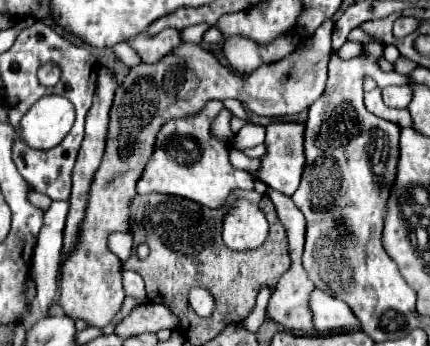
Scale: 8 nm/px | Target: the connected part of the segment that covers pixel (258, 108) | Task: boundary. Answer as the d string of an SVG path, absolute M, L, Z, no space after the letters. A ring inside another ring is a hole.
M325 19L317 29L315 35L305 43L305 49L291 53L289 57L271 63L271 65L261 65L257 67L251 75L245 79L235 75L233 71L227 71L213 53L205 51L197 43L179 43L171 53L161 57L157 63L139 63L127 71L127 75L121 79L115 99L111 105L109 113L109 131L107 131L107 145L105 145L105 155L103 163L95 171L95 177L91 181L89 189L89 199L87 199L87 209L85 209L85 219L81 223L81 231L77 237L75 247L69 251L65 263L61 265L61 283L59 283L59 305L65 315L71 319L83 319L89 323L89 327L99 327L103 329L113 321L113 317L121 311L125 291L121 285L121 259L113 255L107 249L107 235L111 231L129 231L129 203L133 199L135 183L137 177L141 177L141 169L145 167L145 161L149 161L153 153L153 141L161 125L169 119L183 117L189 113L197 113L201 105L209 99L237 99L241 101L251 113L261 115L261 117L291 117L297 115L305 109L309 109L325 91L327 83L327 61L329 61L329 51L331 51L331 31L333 31L333 19Z

